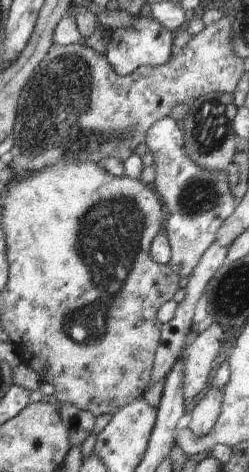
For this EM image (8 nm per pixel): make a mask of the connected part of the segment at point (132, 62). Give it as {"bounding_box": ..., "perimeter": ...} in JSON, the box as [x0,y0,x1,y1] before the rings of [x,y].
{"bounding_box":[105,16,174,76],"perimeter":[[[135,16],[132,26],[109,30],[110,42],[106,44],[105,58],[110,62],[115,74],[127,76],[142,66],[156,67],[164,65],[172,54],[174,37],[160,22],[149,16]]]}

